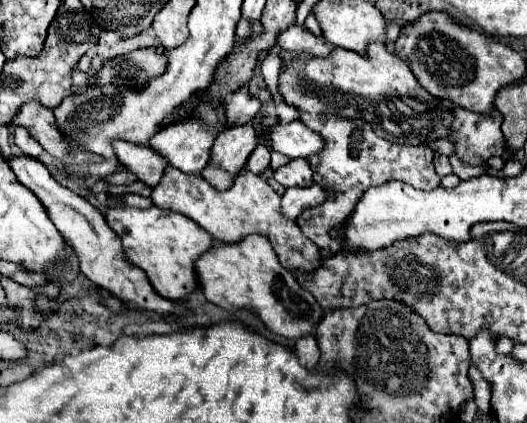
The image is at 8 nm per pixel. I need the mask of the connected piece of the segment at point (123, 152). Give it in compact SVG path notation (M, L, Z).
M115 143L115 155L123 159L123 167L129 169L137 181L147 187L155 187L167 169L167 161L153 153L149 147L135 147L135 143Z

